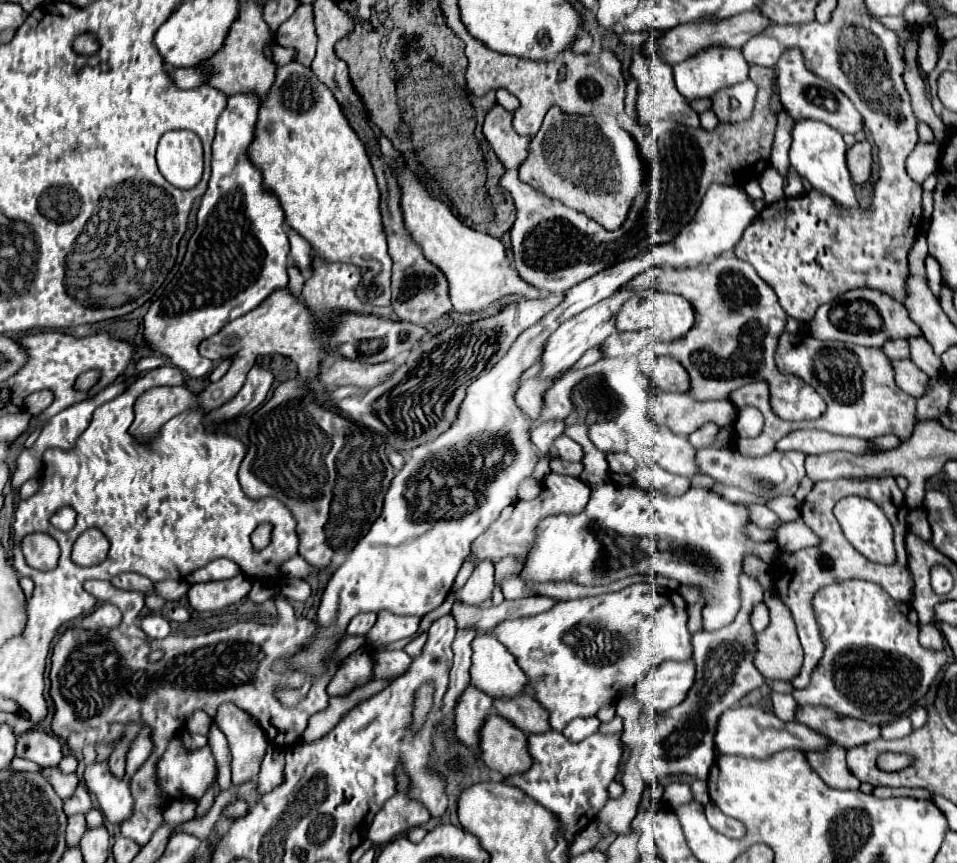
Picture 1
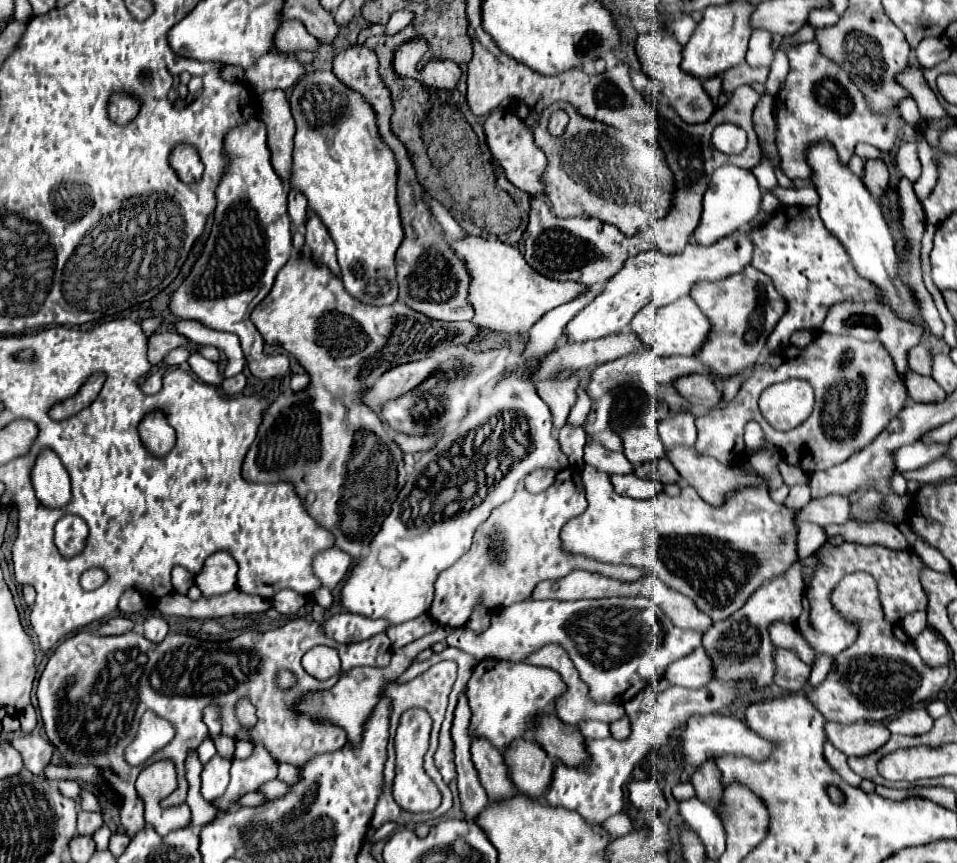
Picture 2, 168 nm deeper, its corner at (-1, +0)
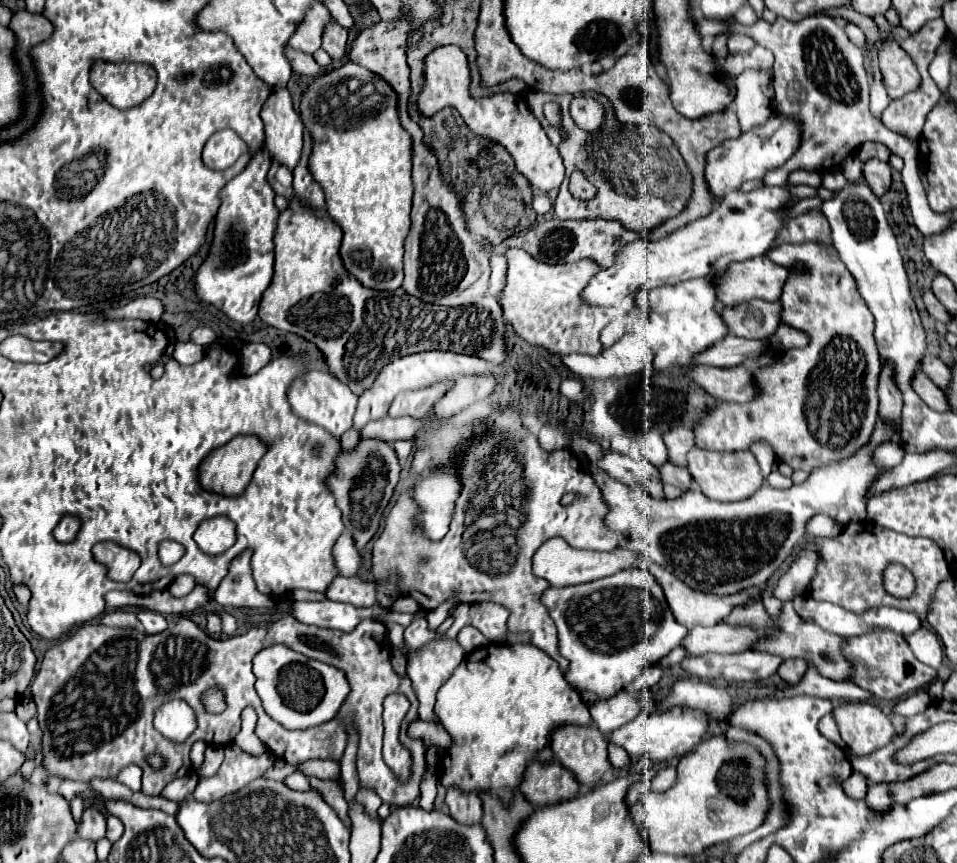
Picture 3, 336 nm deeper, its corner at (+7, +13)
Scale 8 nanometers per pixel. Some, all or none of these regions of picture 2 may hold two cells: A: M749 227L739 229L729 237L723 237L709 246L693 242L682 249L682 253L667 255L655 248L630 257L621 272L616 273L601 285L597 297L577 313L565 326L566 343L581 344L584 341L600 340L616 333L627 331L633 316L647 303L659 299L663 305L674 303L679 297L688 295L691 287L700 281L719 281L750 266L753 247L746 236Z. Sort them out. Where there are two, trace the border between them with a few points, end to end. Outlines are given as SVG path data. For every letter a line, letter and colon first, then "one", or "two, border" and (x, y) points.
A: one

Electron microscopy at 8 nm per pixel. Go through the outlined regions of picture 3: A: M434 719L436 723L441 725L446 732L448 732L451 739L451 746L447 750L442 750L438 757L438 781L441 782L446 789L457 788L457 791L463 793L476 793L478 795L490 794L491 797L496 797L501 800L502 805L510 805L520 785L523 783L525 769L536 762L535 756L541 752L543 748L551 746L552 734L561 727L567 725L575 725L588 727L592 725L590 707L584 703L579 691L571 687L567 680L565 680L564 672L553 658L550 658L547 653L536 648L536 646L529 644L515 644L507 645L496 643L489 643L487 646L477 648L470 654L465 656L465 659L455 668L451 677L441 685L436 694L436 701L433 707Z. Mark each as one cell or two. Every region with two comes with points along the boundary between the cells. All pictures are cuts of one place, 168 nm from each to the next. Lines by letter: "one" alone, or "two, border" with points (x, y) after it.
A: one

